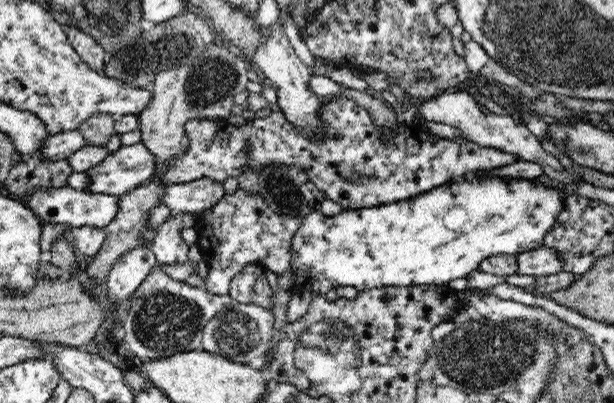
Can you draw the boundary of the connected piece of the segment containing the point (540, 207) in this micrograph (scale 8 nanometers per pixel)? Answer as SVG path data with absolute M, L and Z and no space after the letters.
M495 176L483 178L482 180L477 180L477 178L471 180L467 177L449 181L447 184L443 184L431 191L417 194L408 200L350 211L344 210L334 216L325 216L320 211L310 213L302 219L301 227L297 230L292 241L290 270L294 277L294 285L290 291L292 291L292 294L311 293L313 297L323 297L331 296L333 290L340 287L353 287L358 292L363 292L379 287L449 284L452 280L460 277L465 278L471 271L477 270L479 263L485 258L502 254L517 256L518 254L541 248L545 233L553 227L553 221L557 221L557 213L561 213L561 197L563 197L561 191L537 184L534 180L505 179Z

